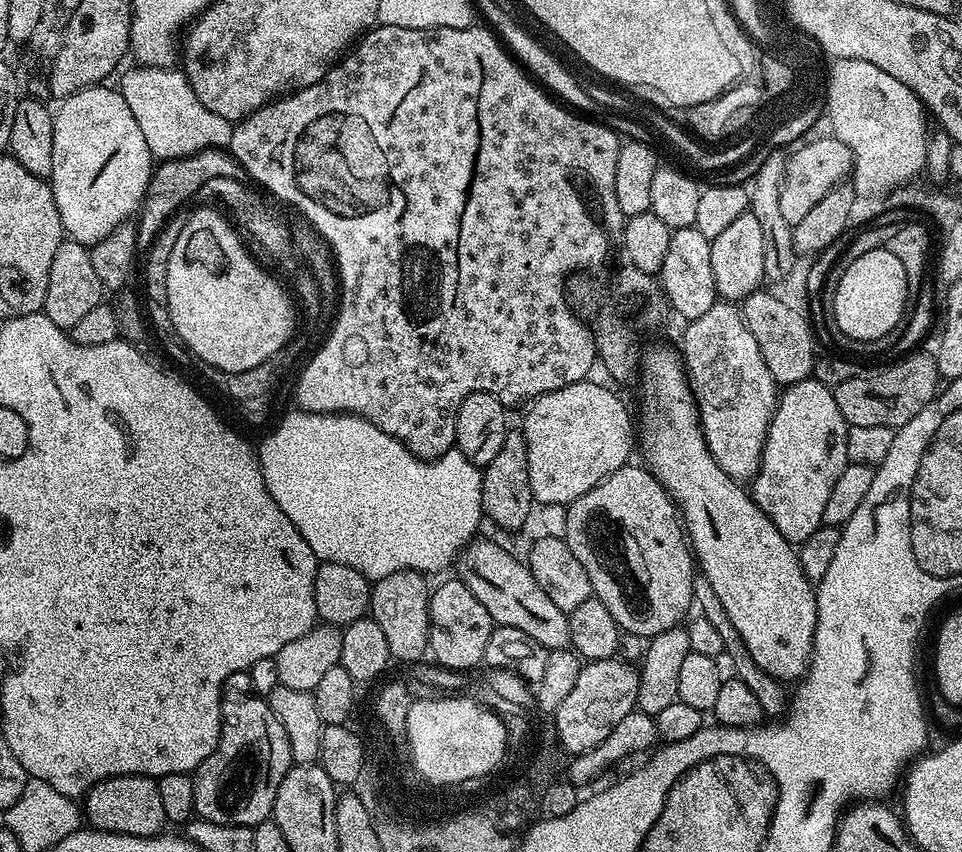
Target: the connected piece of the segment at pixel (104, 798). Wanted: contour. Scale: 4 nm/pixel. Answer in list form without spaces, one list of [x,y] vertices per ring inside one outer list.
[[[115,776],[95,784],[82,800],[82,816],[97,832],[154,836],[165,827],[156,780],[150,776]]]

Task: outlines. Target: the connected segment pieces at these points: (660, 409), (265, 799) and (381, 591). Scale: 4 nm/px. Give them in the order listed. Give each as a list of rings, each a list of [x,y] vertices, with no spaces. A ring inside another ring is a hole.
[[[652,348],[648,353],[643,353],[642,356],[642,371],[638,376],[638,385],[640,384],[640,392],[644,397],[641,398],[640,404],[640,420],[638,416],[638,424],[644,429],[639,429],[638,444],[645,448],[643,463],[647,465],[656,481],[667,490],[669,496],[676,502],[677,509],[682,517],[682,523],[686,529],[689,545],[694,553],[695,563],[698,565],[699,571],[708,579],[710,586],[714,586],[714,594],[718,594],[718,599],[722,601],[722,606],[726,610],[726,615],[730,618],[730,622],[734,622],[734,630],[738,630],[738,634],[742,634],[742,642],[746,642],[746,647],[750,650],[750,655],[754,661],[762,668],[762,670],[770,673],[781,682],[796,682],[807,673],[808,662],[812,658],[812,643],[814,642],[814,630],[816,629],[816,588],[813,581],[806,578],[806,574],[800,565],[800,558],[797,549],[794,547],[791,540],[787,540],[778,530],[778,526],[774,526],[774,522],[770,522],[770,518],[759,508],[756,501],[752,499],[747,491],[744,492],[741,485],[734,478],[730,478],[730,474],[726,474],[726,470],[722,470],[722,466],[718,466],[718,462],[714,462],[714,458],[710,454],[710,450],[706,446],[706,438],[704,431],[700,425],[700,408],[696,405],[696,399],[692,393],[692,388],[688,384],[688,374],[684,370],[684,361],[677,349],[672,348]]]
[[[247,672],[230,674],[230,678],[226,678],[224,691],[220,693],[220,715],[222,723],[218,746],[212,751],[210,758],[200,763],[194,773],[195,815],[201,820],[219,824],[249,826],[261,824],[262,821],[271,817],[278,786],[294,763],[290,754],[290,742],[286,738],[286,730],[282,730],[282,722],[274,718],[267,699],[253,692]]]
[[[398,570],[394,574],[386,574],[386,578],[375,581],[372,584],[372,603],[370,615],[378,627],[382,629],[382,635],[386,638],[386,646],[390,646],[392,659],[395,661],[414,664],[421,661],[429,651],[428,647],[428,602],[430,599],[430,584],[427,584],[425,573],[411,572],[410,570]]]

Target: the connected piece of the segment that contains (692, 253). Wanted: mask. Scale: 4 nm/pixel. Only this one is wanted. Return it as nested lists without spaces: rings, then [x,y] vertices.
[[[695,226],[691,228],[677,228],[670,238],[670,246],[666,249],[666,262],[662,262],[658,279],[660,287],[664,290],[664,298],[669,309],[672,308],[681,316],[681,321],[687,322],[694,318],[702,318],[710,306],[718,303],[716,287],[714,286],[714,269],[710,267],[710,250],[712,242],[706,238],[706,234],[698,234]]]

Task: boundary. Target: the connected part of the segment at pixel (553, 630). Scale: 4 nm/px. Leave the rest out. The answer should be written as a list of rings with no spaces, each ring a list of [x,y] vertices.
[[[473,539],[472,543],[456,557],[455,575],[486,606],[493,625],[514,626],[514,630],[522,630],[534,642],[549,650],[569,647],[568,613],[558,610],[554,601],[546,595],[546,590],[534,582],[534,574],[530,574],[527,563],[516,556],[511,556],[500,544],[492,540]]]

